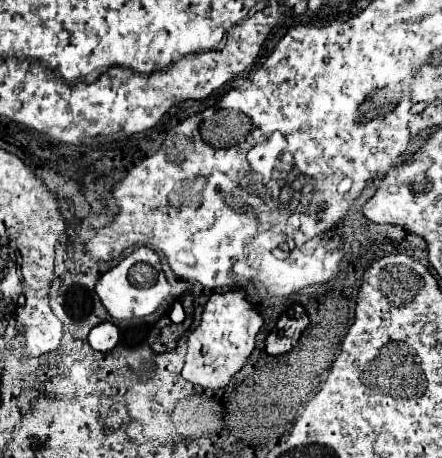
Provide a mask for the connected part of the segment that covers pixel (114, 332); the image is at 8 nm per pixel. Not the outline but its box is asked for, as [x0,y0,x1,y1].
[87,321,119,351]

